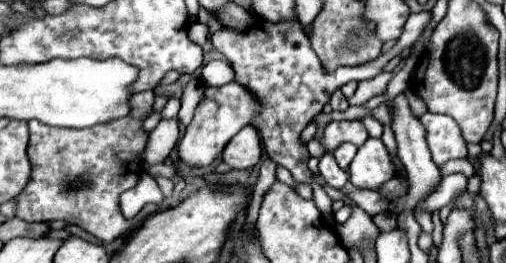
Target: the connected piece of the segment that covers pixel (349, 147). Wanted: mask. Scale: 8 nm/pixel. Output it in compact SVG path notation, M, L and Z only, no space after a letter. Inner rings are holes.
M344 143L344 145L336 147L336 149L332 151L332 155L334 155L334 159L338 161L338 165L340 165L342 169L348 169L348 165L350 165L350 161L354 159L356 151L358 151L356 145L352 145L352 143Z

